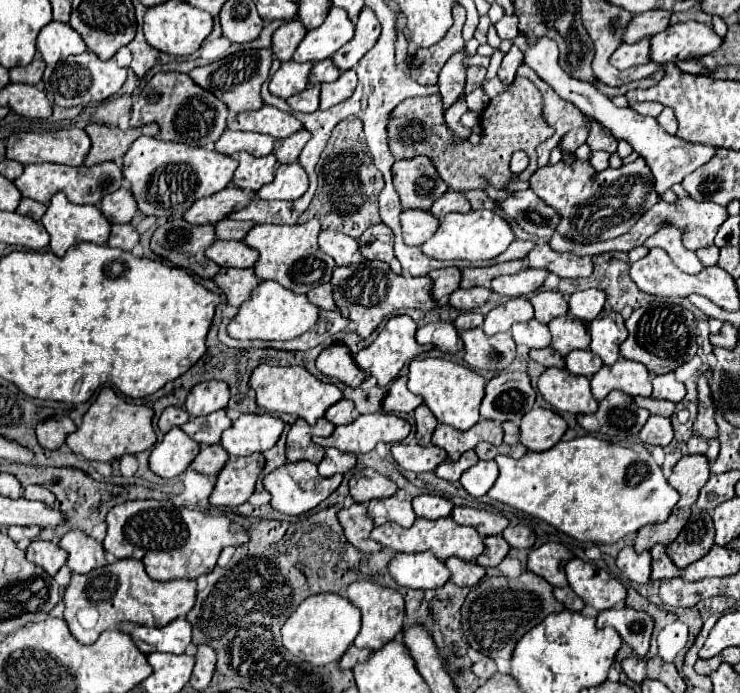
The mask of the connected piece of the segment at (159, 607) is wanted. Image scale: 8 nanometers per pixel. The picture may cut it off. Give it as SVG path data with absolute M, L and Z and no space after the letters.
M119 559L111 565L105 565L101 569L93 569L85 575L71 575L71 583L65 591L65 621L71 629L71 633L81 641L81 643L95 643L95 639L99 637L101 631L105 629L115 629L119 621L135 621L141 625L149 625L149 627L163 627L171 621L175 621L177 617L185 617L197 599L197 589L195 589L195 581L193 579L175 579L175 581L153 581L147 577L143 563L139 563L137 559Z

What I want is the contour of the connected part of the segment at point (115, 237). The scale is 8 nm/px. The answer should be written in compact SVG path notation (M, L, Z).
M131 223L113 225L111 227L111 237L109 237L107 245L119 247L123 251L131 251L139 243L139 239L141 239L141 235L139 235L139 231Z

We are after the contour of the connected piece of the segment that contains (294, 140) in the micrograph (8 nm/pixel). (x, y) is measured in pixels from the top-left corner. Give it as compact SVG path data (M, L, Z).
M301 129L293 135L289 135L287 139L279 139L275 141L275 157L279 163L295 163L299 153L303 151L303 147L307 145L307 141L311 139L311 133L307 129Z

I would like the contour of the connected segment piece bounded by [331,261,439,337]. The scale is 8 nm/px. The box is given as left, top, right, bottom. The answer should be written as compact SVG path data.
M363 261L355 267L337 267L333 271L331 285L335 289L335 303L339 311L343 317L357 323L357 333L361 337L369 337L383 319L399 309L415 307L433 311L439 307L437 299L433 297L433 281L429 277L395 275L383 261Z

